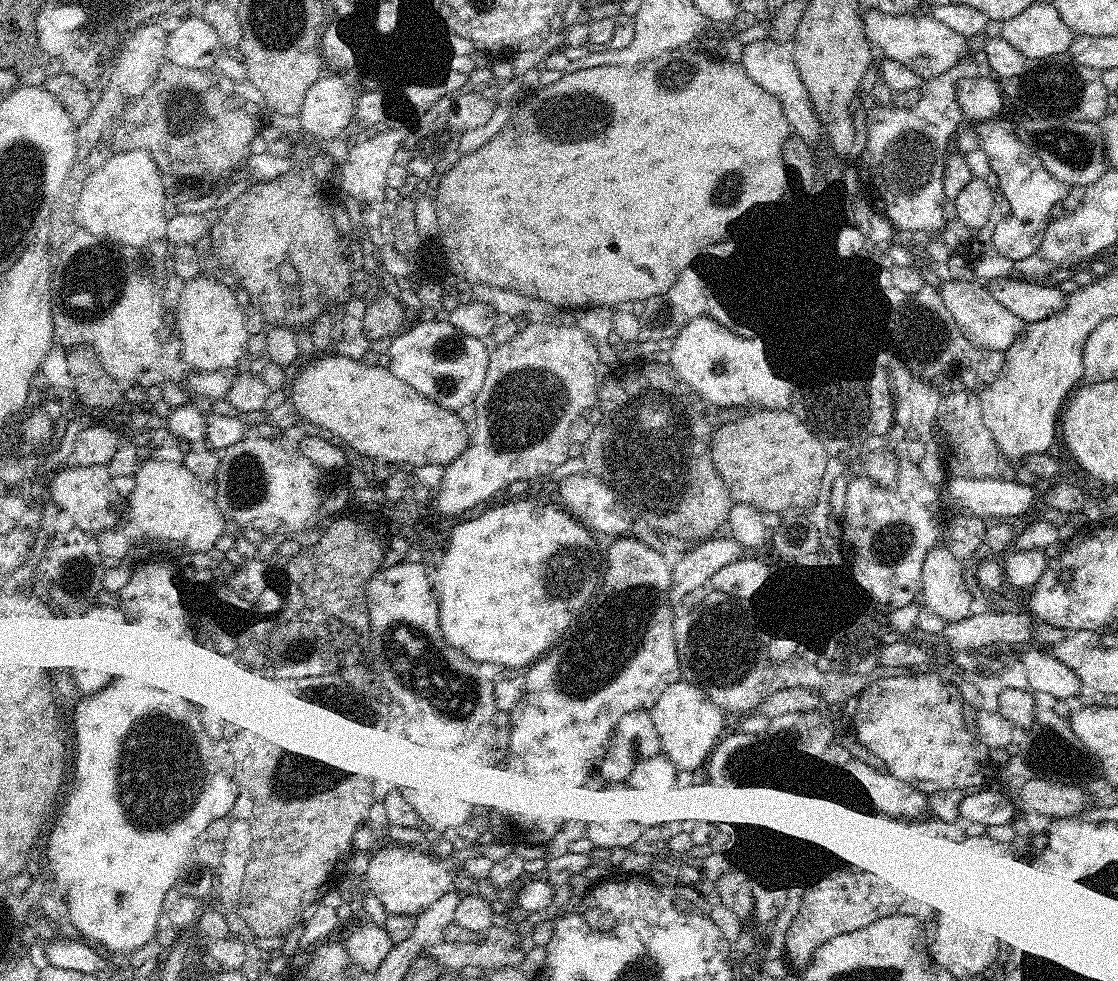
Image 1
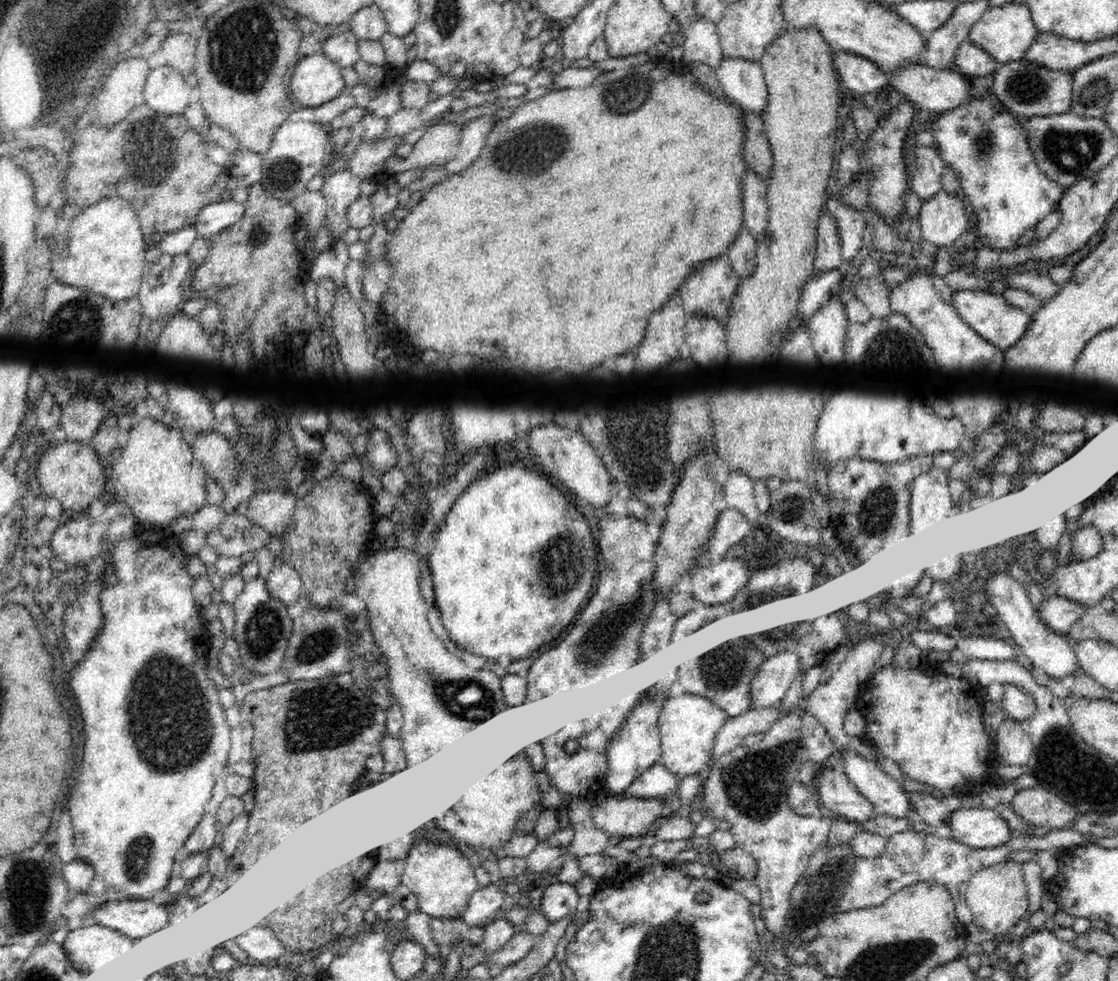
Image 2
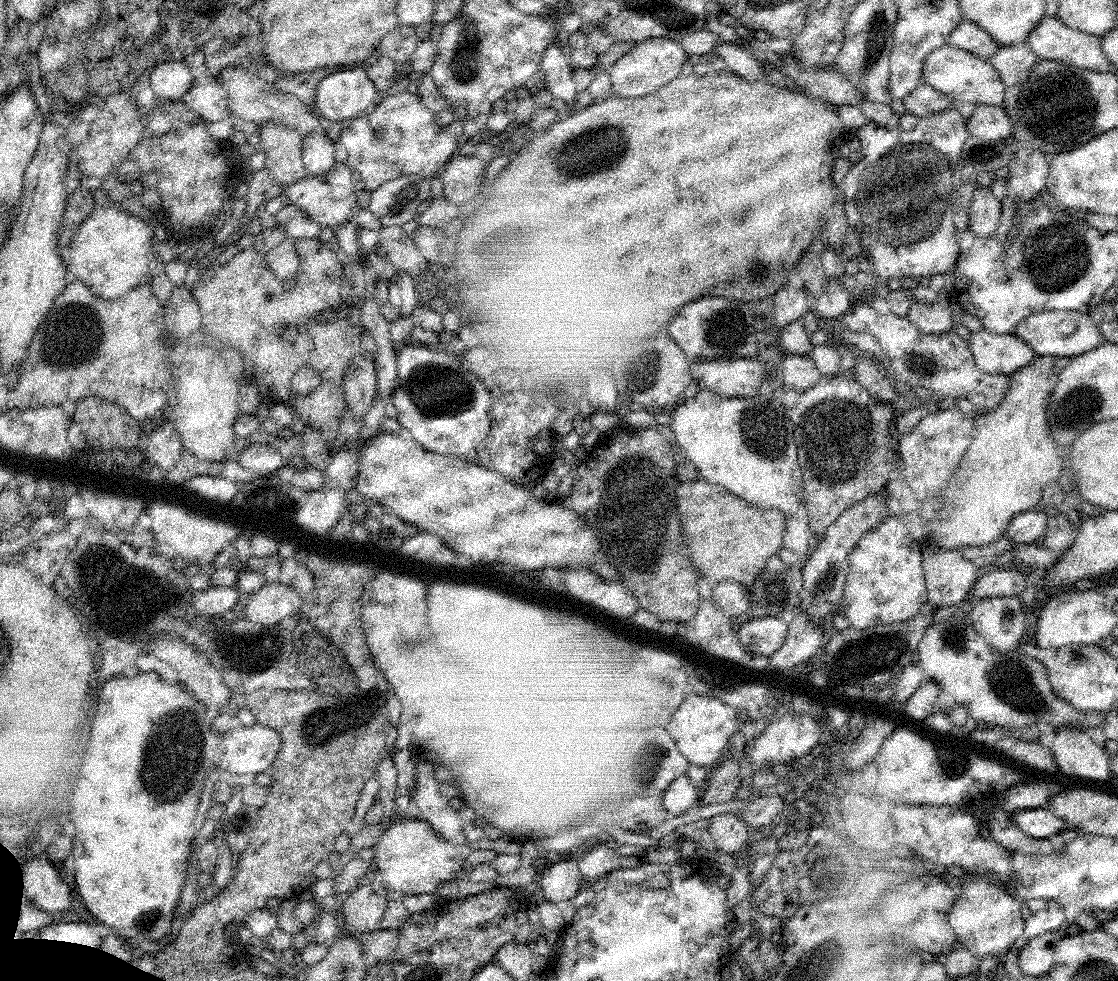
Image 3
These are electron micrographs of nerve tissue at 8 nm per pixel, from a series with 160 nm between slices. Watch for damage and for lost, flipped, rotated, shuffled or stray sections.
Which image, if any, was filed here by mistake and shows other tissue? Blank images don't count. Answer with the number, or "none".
none

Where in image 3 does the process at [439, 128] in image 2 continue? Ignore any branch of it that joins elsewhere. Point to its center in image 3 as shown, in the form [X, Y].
[463, 178]

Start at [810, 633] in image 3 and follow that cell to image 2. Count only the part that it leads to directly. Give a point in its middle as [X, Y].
[769, 686]

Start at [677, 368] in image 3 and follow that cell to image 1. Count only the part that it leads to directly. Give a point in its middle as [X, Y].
[664, 316]

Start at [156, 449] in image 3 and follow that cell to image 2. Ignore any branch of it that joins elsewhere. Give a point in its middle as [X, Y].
[198, 416]

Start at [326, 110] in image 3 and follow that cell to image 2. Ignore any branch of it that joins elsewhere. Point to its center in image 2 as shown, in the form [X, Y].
[317, 81]

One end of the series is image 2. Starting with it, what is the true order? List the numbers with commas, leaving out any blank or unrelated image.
2, 1, 3

